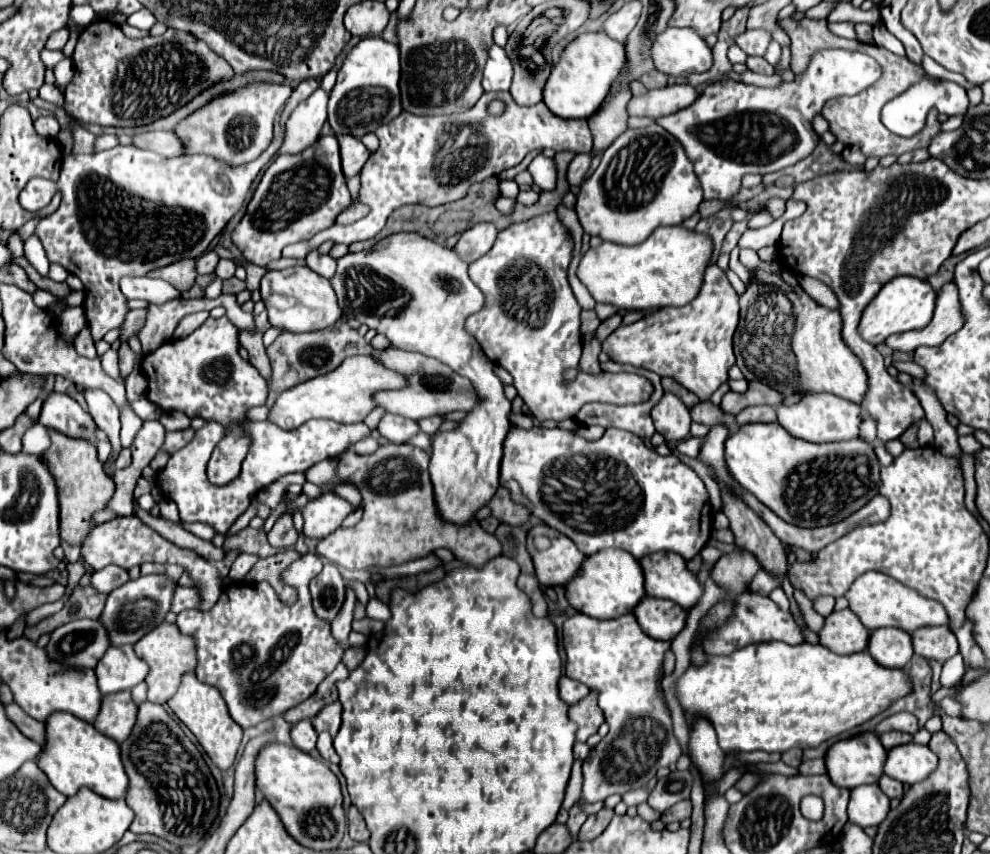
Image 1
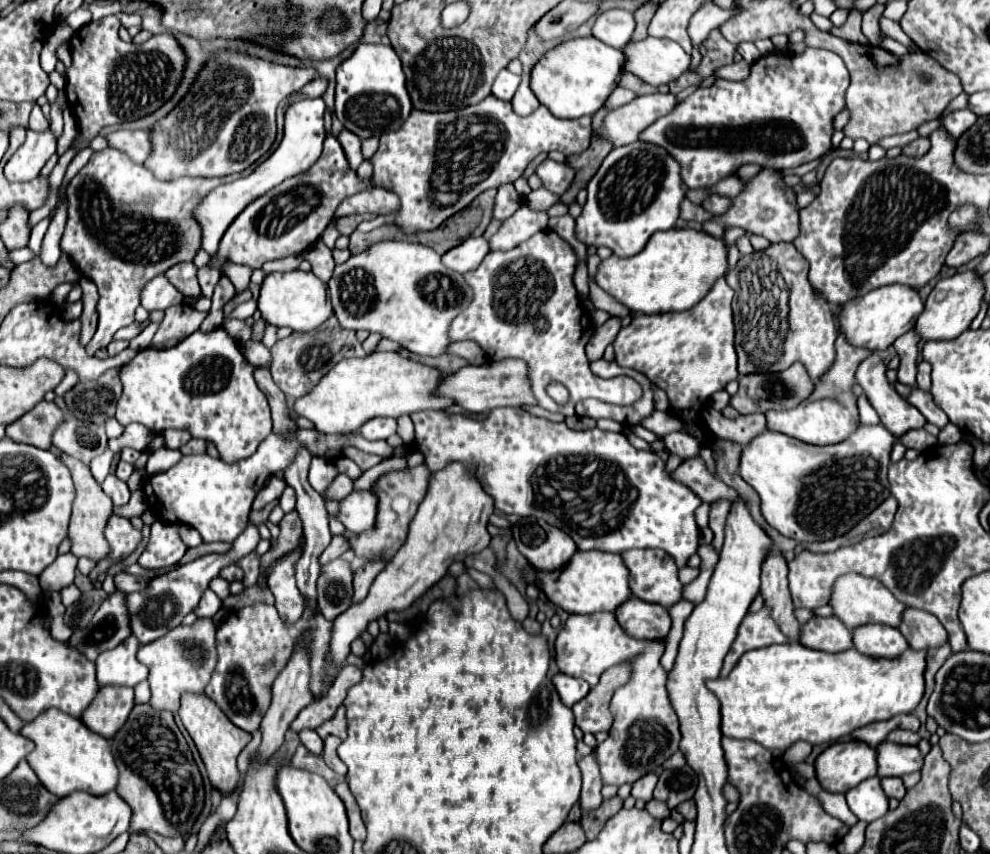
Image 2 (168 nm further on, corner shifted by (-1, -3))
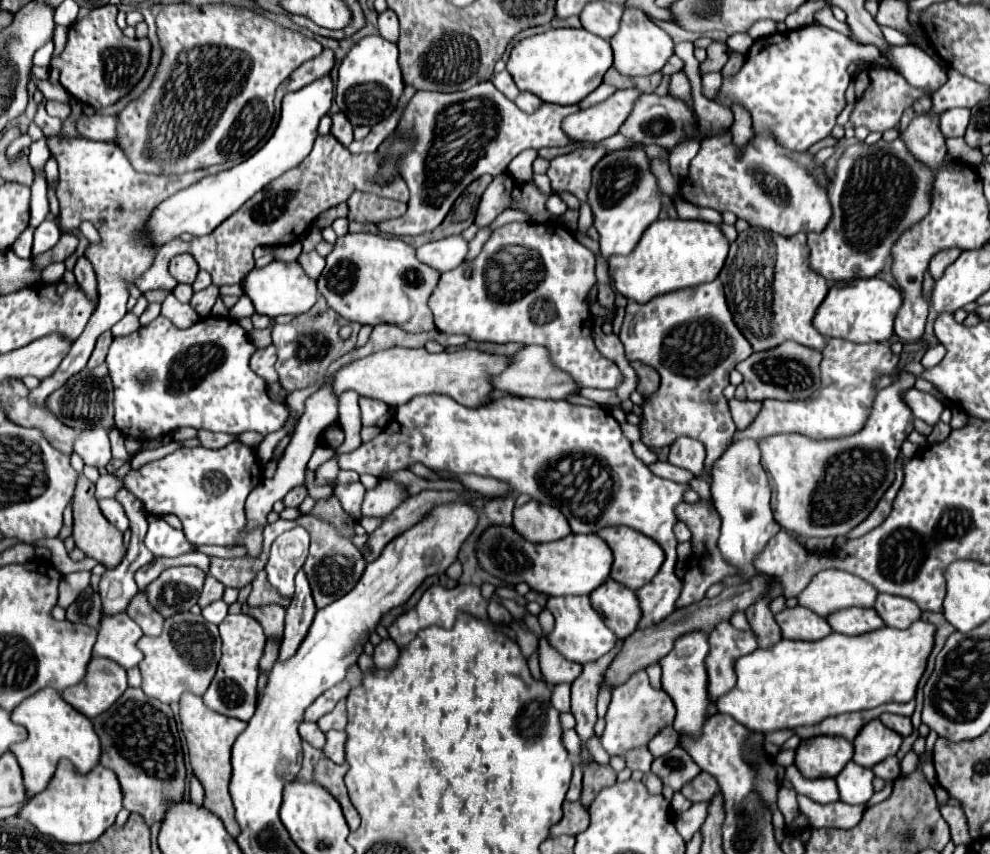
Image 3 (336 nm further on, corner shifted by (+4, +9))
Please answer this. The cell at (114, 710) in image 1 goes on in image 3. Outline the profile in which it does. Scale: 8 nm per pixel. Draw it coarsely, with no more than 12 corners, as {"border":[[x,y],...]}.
{"border":[[93,657],[63,699],[93,719],[127,689],[115,661]]}

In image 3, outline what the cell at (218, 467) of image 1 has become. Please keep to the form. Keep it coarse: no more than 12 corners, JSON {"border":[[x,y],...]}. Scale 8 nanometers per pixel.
{"border":[[233,319],[115,337],[115,427],[267,435],[289,415]]}

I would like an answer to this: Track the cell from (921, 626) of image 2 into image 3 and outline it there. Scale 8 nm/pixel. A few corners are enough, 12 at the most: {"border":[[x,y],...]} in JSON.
{"border":[[879,593],[875,611],[887,627],[907,629],[921,609],[907,597]]}

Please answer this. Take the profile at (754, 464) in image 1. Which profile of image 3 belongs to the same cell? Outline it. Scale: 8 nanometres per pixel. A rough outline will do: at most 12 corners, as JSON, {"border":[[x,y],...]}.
{"border":[[899,373],[863,429],[757,441],[774,519],[847,535],[895,479],[913,417]]}

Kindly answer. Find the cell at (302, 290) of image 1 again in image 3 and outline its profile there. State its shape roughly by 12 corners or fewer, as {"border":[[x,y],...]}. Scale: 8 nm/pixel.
{"border":[[271,261],[243,279],[255,311],[301,315],[317,281],[297,261]]}

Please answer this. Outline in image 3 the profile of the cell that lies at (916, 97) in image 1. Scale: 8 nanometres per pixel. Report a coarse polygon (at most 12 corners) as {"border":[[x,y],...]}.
{"border":[[947,109],[941,115],[945,137],[963,137],[969,109]]}

